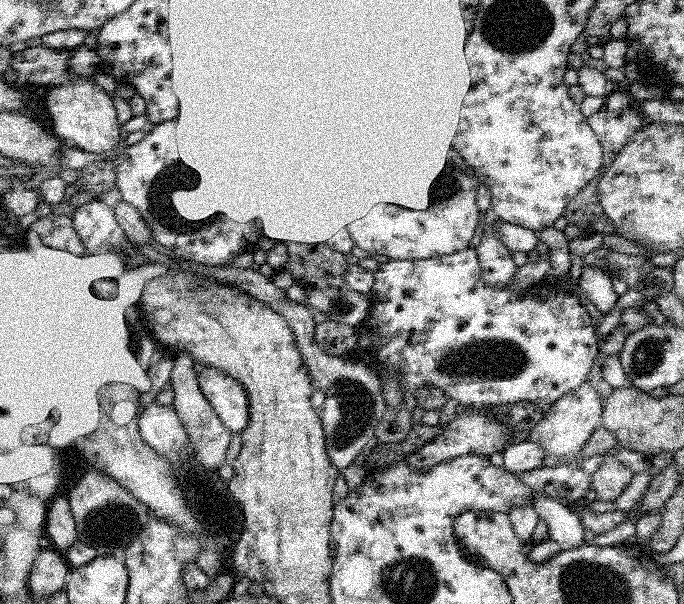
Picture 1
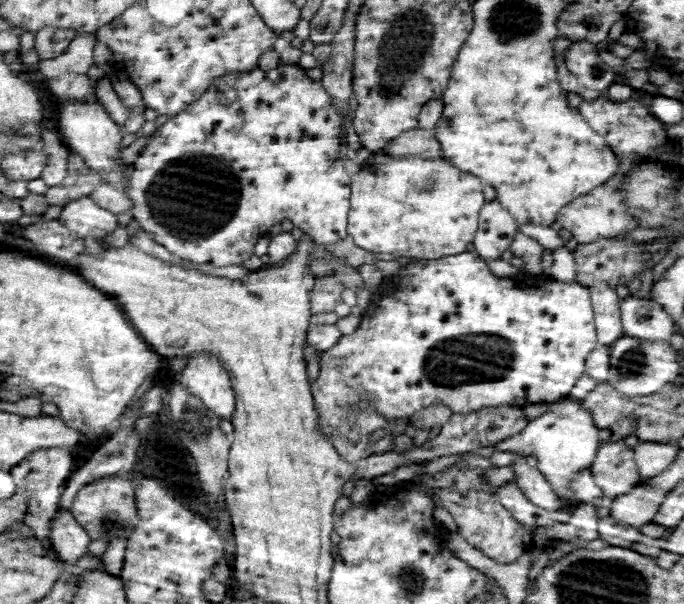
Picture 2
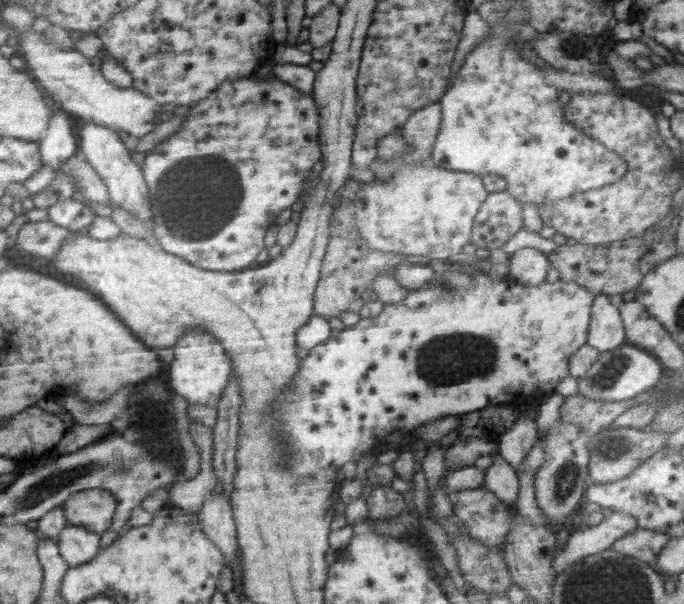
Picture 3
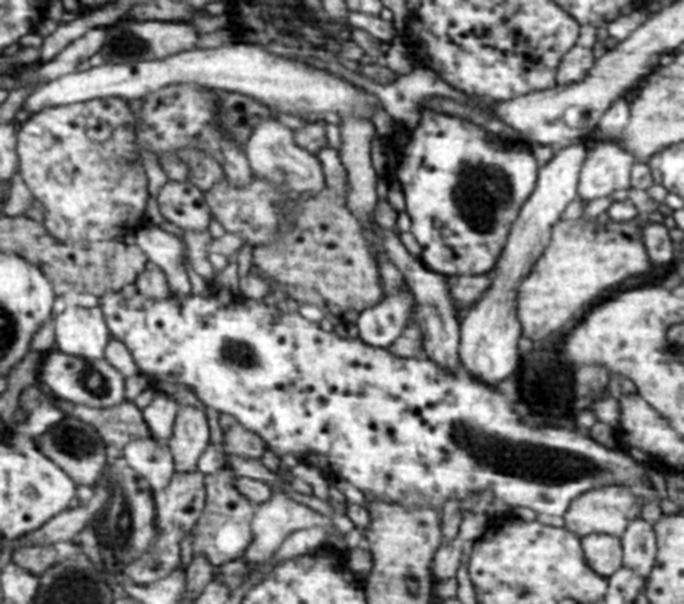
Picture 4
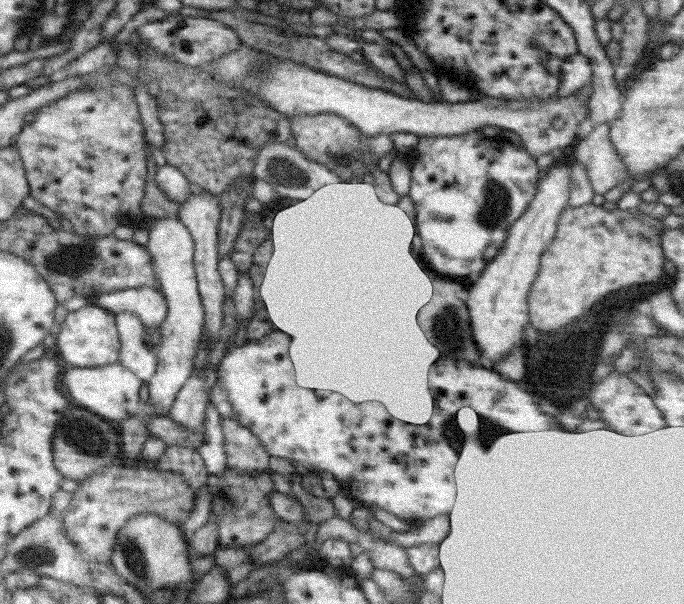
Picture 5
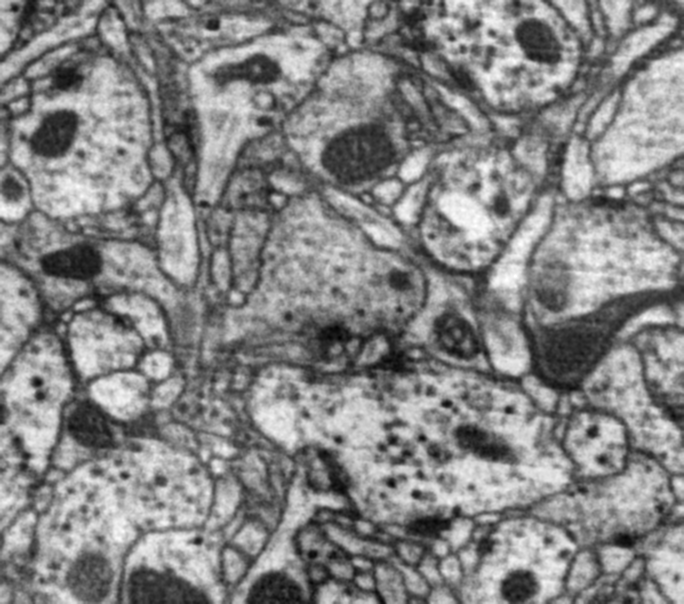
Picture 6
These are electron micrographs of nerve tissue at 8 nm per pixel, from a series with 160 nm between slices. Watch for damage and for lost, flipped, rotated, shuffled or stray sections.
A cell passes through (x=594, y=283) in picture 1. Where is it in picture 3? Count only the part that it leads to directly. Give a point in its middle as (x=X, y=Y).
(x=605, y=334)

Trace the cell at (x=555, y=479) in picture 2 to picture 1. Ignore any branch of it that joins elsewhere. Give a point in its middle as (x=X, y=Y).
(x=567, y=427)

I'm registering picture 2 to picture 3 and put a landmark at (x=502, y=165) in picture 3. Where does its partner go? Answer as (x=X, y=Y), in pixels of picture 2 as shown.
(x=502, y=165)

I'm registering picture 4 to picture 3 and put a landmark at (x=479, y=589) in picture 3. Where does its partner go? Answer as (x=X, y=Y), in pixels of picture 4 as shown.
(x=204, y=589)

